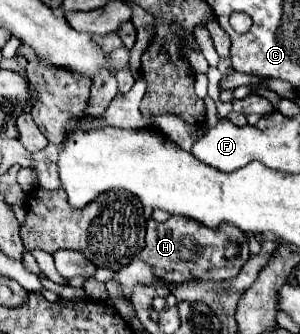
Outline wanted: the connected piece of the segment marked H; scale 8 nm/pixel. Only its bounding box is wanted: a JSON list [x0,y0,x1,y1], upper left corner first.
[139,215,249,283]

